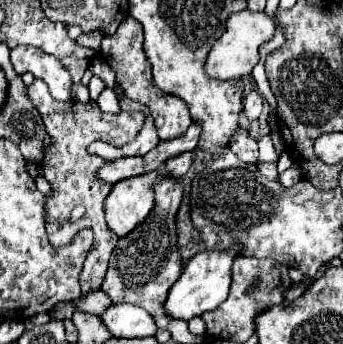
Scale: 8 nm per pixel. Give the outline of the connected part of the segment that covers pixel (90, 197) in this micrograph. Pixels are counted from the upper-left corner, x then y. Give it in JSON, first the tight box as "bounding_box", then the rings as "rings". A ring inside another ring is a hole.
{"bounding_box":[27,80,143,296],"rings":[[[35,80],[29,88],[27,94],[37,108],[37,112],[43,116],[45,114],[45,130],[51,136],[53,144],[45,148],[45,160],[41,160],[41,172],[51,184],[51,196],[45,198],[45,228],[48,240],[55,248],[63,247],[69,244],[72,238],[83,228],[91,228],[95,232],[95,242],[85,258],[83,272],[81,272],[81,290],[83,296],[89,292],[101,290],[101,282],[105,278],[105,270],[109,266],[109,258],[113,248],[117,246],[117,234],[113,234],[103,218],[103,200],[113,188],[109,182],[101,182],[97,178],[97,170],[109,162],[105,158],[97,158],[87,152],[87,146],[95,140],[105,140],[113,145],[123,145],[135,138],[135,134],[143,126],[143,114],[141,112],[121,112],[121,114],[105,114],[99,110],[97,102],[55,102],[45,86],[43,80]],[[81,206],[83,214],[77,223],[71,223],[70,218],[73,216],[73,208]]]}

